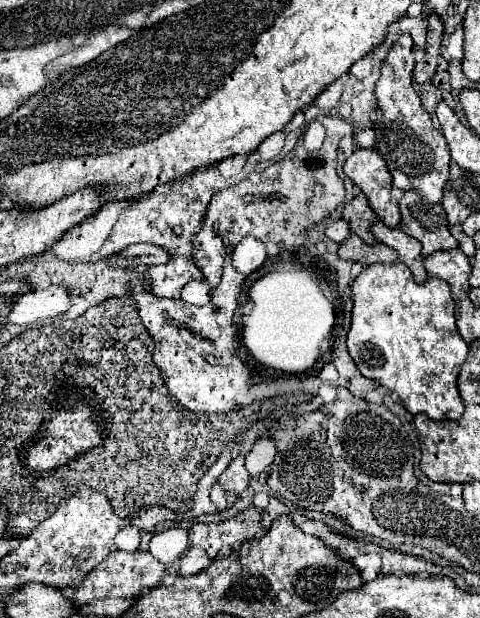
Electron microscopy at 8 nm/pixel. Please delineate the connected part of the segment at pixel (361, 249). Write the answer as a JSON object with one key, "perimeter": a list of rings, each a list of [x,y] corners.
{"perimeter":[[[351,234],[345,242],[341,242],[339,258],[353,260],[353,262],[359,262],[363,266],[393,264],[393,262],[397,262],[397,252],[393,248],[381,244],[381,242],[367,244],[361,238],[357,238],[357,234]]]}

